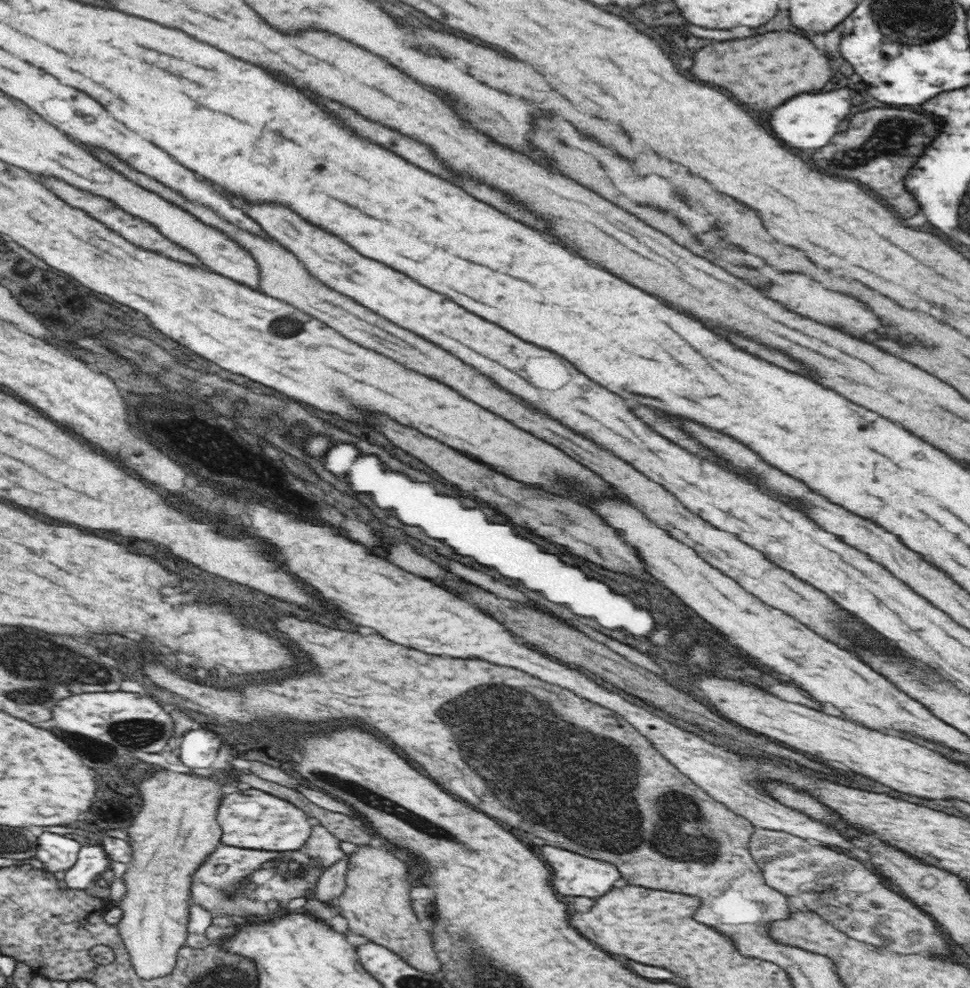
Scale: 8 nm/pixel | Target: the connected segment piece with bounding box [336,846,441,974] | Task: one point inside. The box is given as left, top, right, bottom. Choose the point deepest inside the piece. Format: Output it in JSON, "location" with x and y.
{"location":[377,900]}

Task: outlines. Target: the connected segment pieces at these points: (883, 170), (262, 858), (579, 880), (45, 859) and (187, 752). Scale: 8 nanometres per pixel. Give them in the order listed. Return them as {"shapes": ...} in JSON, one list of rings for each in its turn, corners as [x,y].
{"shapes":[[[[870,108],[854,114],[850,118],[846,134],[836,136],[836,140],[820,148],[812,156],[812,162],[820,168],[820,172],[852,178],[860,184],[866,184],[872,188],[872,192],[882,194],[882,198],[902,218],[912,218],[920,208],[914,202],[912,194],[906,192],[904,180],[908,176],[908,168],[924,154],[924,148],[932,142],[936,132],[938,122],[928,116],[896,108]]],[[[218,846],[216,854],[212,852],[200,868],[196,870],[192,878],[190,890],[190,902],[198,904],[212,917],[237,916],[237,917],[266,917],[266,906],[264,902],[256,906],[254,902],[230,902],[227,895],[227,886],[242,886],[251,888],[255,885],[262,885],[274,876],[281,876],[284,880],[298,878],[296,890],[288,890],[288,902],[293,898],[305,896],[306,893],[315,890],[319,876],[324,871],[323,865],[318,858],[313,858],[302,850],[284,850],[284,852],[254,850],[244,848],[232,848],[232,846]]],[[[544,846],[540,854],[554,872],[554,888],[564,896],[598,898],[620,878],[618,868],[602,860],[592,860],[552,846]]],[[[44,832],[38,836],[34,856],[44,864],[46,872],[53,875],[55,872],[66,872],[76,864],[82,843],[60,834]]],[[[198,728],[190,730],[182,737],[178,749],[180,762],[190,768],[192,773],[208,776],[211,774],[211,765],[216,760],[216,753],[220,750],[220,736],[212,730]]]]}

